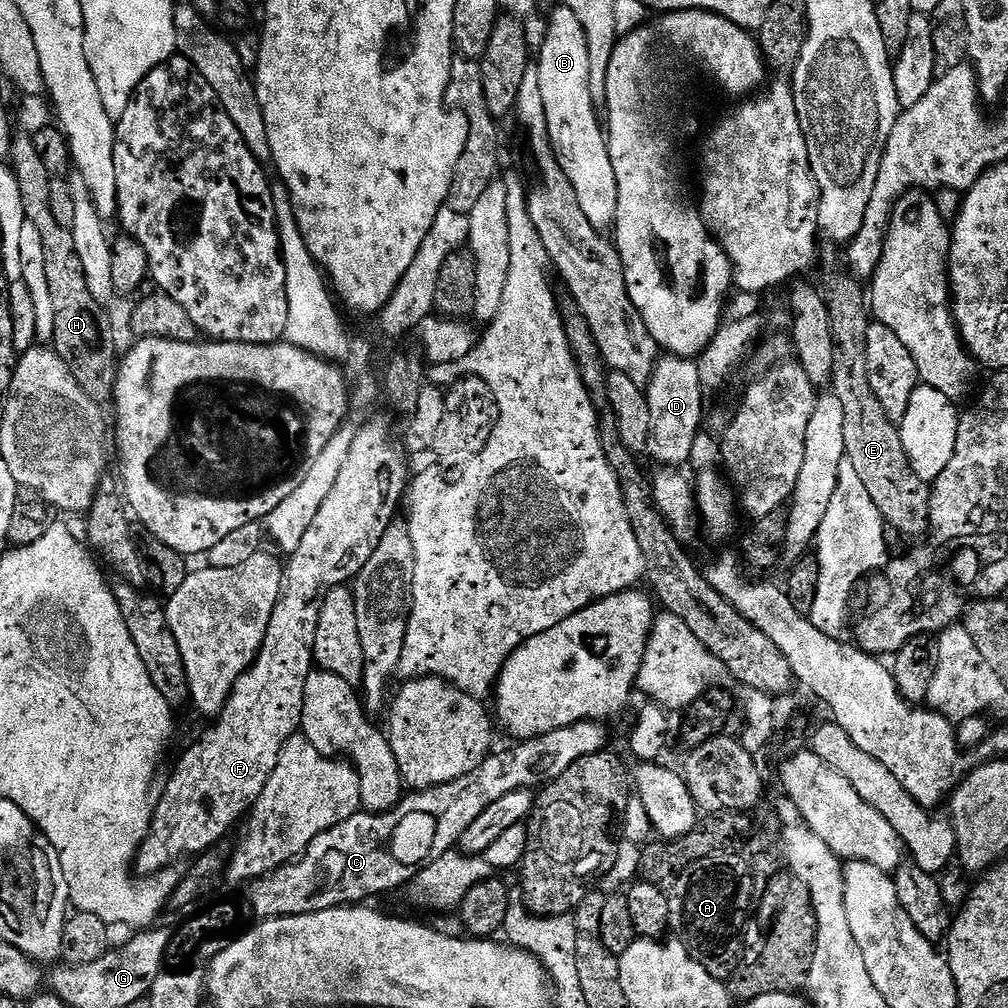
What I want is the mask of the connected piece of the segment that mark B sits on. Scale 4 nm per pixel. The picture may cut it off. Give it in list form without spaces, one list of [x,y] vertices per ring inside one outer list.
[[[557,6],[551,9],[549,16],[552,17],[548,20],[548,33],[540,44],[540,61],[535,65],[546,102],[548,138],[566,178],[570,178],[578,194],[578,204],[594,227],[608,230],[616,222],[618,178],[614,178],[614,162],[610,162],[601,117],[590,98],[590,50],[586,50],[586,30],[582,30],[582,22],[578,22],[574,10],[569,8]]]

